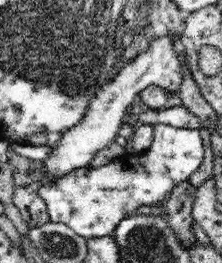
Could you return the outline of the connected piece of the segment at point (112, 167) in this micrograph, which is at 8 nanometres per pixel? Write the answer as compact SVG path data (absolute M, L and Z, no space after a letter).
M155 123L152 126L154 138L145 152L125 154L98 168L82 167L70 171L56 180L36 185L35 190L41 199L44 199L51 222L63 223L73 232L85 238L111 236L123 219L136 214L139 206L164 203L174 187L177 187L182 181L188 181L188 177L200 166L204 158L200 131L198 128L179 128L164 123Z

